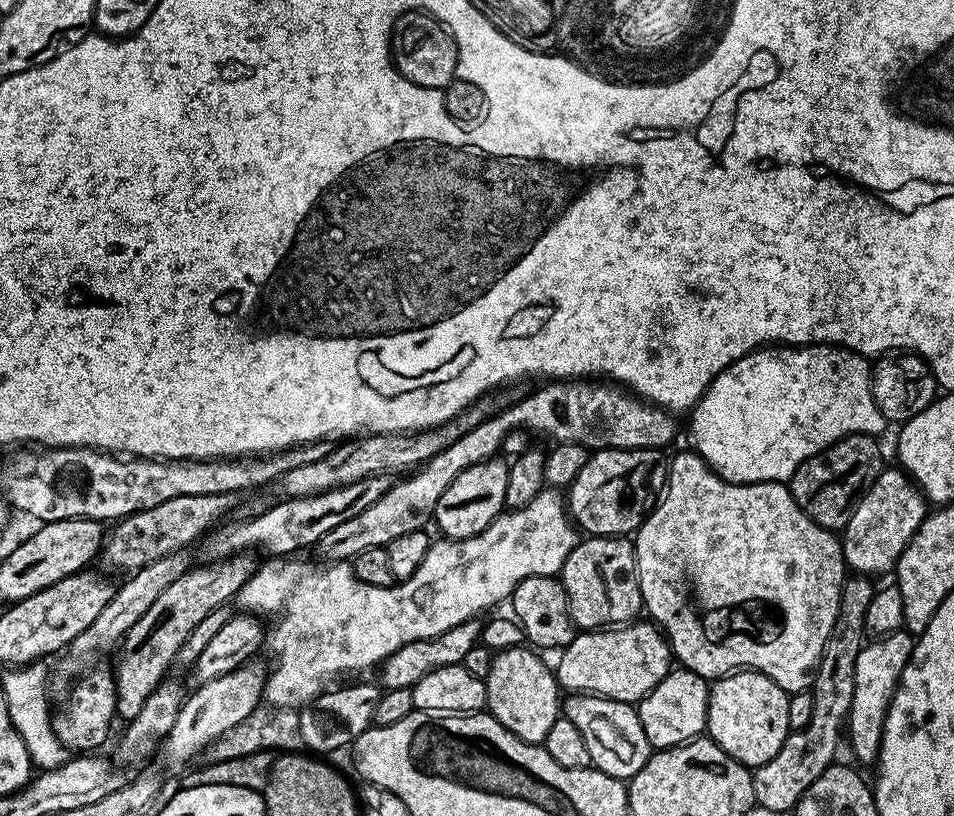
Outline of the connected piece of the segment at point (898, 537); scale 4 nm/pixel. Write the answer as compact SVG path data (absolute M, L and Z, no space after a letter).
M885 467L874 486L866 490L862 502L858 502L858 510L854 510L848 525L842 529L845 565L853 573L869 578L877 578L883 572L891 573L902 550L906 550L910 538L914 538L929 511L926 497L916 481L899 467Z

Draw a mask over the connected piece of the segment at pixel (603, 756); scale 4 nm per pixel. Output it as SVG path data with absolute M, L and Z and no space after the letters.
M572 694L563 701L562 715L582 733L582 739L590 750L592 767L610 774L622 781L629 781L652 757L652 743L642 730L639 711L633 705L623 704L620 700L611 700L605 696L591 694Z

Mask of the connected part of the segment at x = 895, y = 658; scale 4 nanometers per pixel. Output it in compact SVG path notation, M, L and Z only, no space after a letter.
M907 630L878 636L865 643L858 654L858 662L854 662L854 698L846 721L846 740L852 743L853 754L868 766L875 765L880 759L886 714L902 678L902 670L906 670L913 643L913 633Z

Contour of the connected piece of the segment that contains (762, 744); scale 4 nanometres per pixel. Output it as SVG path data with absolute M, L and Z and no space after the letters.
M729 672L709 687L707 735L722 746L730 758L749 770L758 769L782 750L788 737L788 697L789 693L761 672Z

